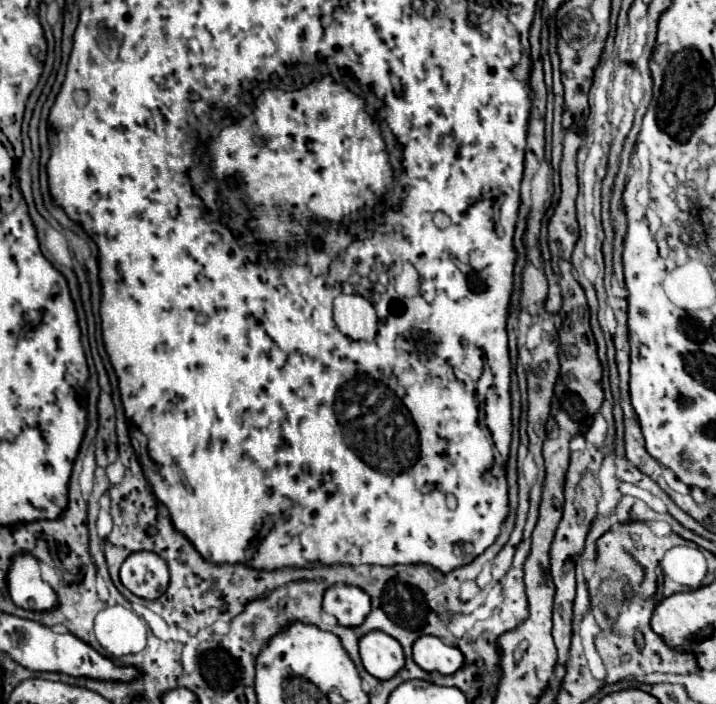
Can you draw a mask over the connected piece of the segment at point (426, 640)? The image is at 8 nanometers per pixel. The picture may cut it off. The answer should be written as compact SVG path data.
M422 635L414 643L414 661L428 673L438 671L442 675L454 675L464 665L464 655L458 647L450 647L434 635Z

